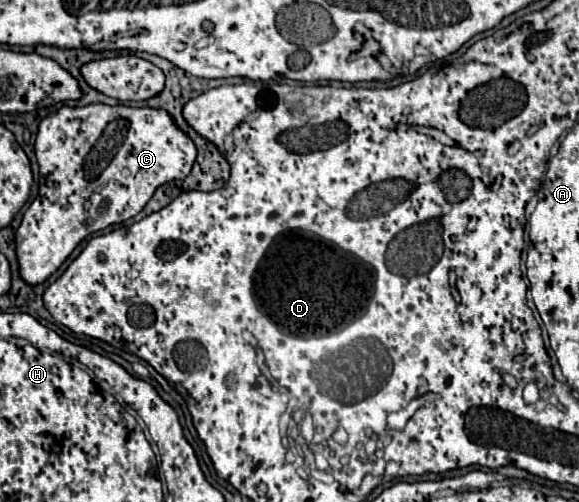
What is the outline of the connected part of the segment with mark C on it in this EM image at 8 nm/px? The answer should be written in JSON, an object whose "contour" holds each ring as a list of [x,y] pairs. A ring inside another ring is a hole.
{"contour":[[[96,103],[96,105],[84,105],[84,107],[60,107],[56,113],[52,115],[46,115],[40,125],[38,125],[38,133],[36,133],[36,145],[34,145],[34,151],[36,151],[36,159],[38,159],[38,165],[40,165],[40,191],[38,191],[38,197],[32,201],[32,205],[24,211],[24,217],[22,217],[22,223],[20,227],[16,229],[16,257],[18,257],[18,265],[20,265],[20,277],[22,281],[26,281],[28,285],[40,285],[44,283],[66,259],[68,255],[72,253],[72,249],[88,235],[96,233],[96,231],[102,231],[106,229],[108,225],[114,225],[114,223],[124,223],[128,219],[132,219],[136,213],[140,213],[144,209],[144,205],[150,201],[150,197],[154,195],[154,191],[168,183],[168,181],[174,181],[174,179],[184,179],[190,171],[192,171],[192,165],[196,161],[196,145],[192,143],[192,139],[176,125],[176,121],[170,117],[168,111],[164,109],[152,109],[152,107],[126,107],[126,105],[116,105],[116,107],[110,107],[110,105],[104,105],[104,103]]]}

